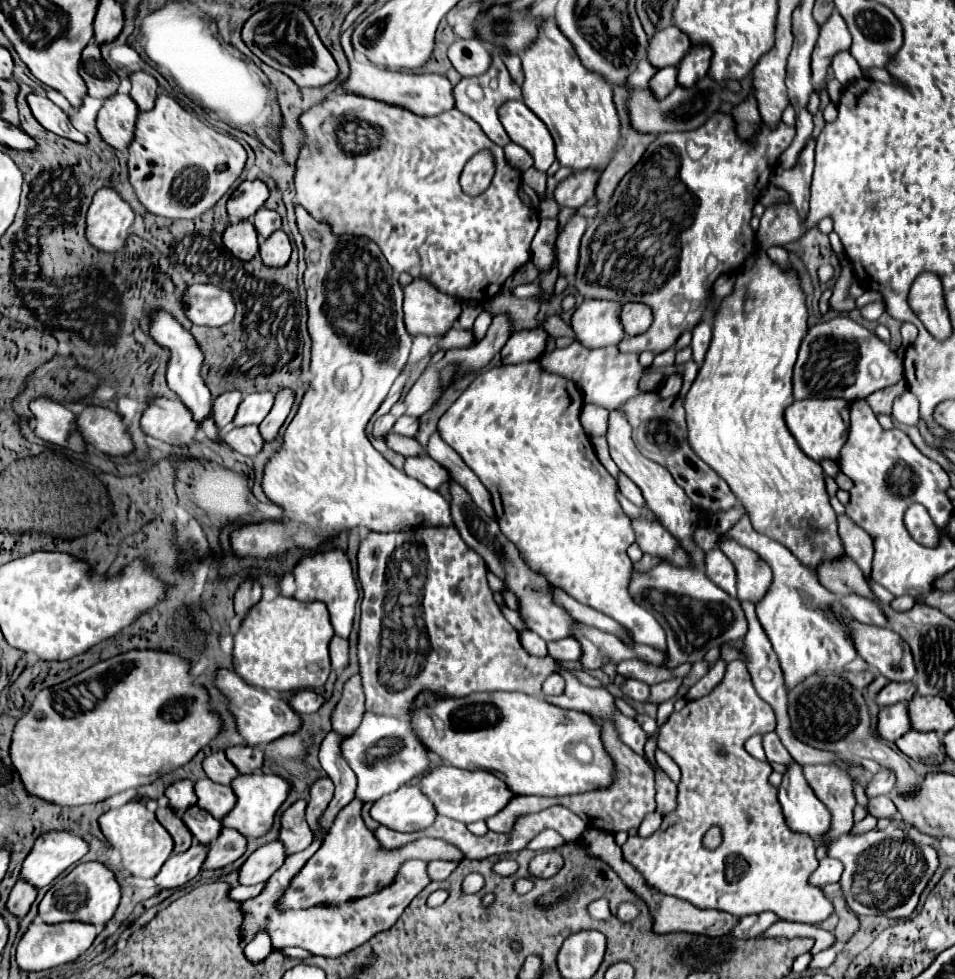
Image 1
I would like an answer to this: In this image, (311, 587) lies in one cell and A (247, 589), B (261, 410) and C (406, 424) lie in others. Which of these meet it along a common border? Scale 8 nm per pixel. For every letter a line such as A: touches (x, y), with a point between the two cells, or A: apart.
A: apart
B: apart
C: apart

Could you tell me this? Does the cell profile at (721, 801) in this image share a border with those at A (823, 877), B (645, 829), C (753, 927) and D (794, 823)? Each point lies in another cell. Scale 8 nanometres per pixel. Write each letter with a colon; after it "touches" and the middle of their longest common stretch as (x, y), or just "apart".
A: touches (809, 877)
B: touches (655, 831)
C: touches (762, 912)
D: touches (787, 823)

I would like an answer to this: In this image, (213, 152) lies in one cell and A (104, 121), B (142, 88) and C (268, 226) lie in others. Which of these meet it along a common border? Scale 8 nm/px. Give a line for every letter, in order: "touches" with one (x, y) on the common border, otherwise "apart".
A: touches (134, 131)
B: touches (152, 108)
C: apart

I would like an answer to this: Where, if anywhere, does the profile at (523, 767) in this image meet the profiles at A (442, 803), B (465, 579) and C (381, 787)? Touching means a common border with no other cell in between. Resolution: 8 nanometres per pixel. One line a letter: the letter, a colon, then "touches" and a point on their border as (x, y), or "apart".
A: touches (487, 770)
B: touches (470, 694)
C: touches (419, 736)

